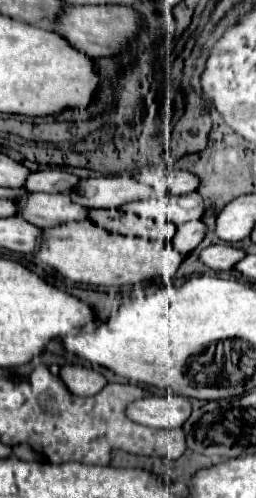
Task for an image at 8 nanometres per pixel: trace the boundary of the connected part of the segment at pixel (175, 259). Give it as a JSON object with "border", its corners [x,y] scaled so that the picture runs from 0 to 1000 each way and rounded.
{"border":[[[359,444],[258,448],[234,456],[172,460],[164,496],[133,512],[148,524],[188,528],[289,568],[445,576],[531,572],[609,556],[633,556],[648,568],[664,568],[727,516],[680,504],[672,488],[617,488],[547,476],[477,476],[461,468],[414,468],[414,460],[383,460],[383,452],[367,452]]]}

